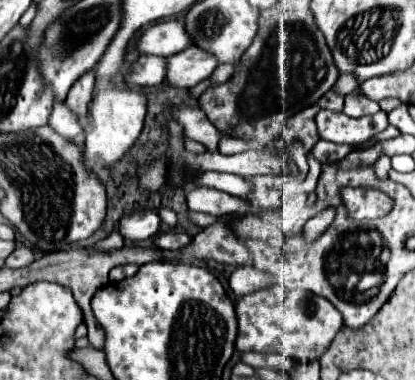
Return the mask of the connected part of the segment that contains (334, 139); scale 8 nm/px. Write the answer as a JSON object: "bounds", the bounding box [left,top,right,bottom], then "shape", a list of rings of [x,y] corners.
{"bounds":[315,111,387,143],"shape":[[[319,111],[315,115],[317,133],[319,139],[331,141],[331,143],[363,143],[375,133],[383,131],[387,127],[387,113],[379,111],[369,117],[351,119],[345,113],[333,113],[333,111]]]}

